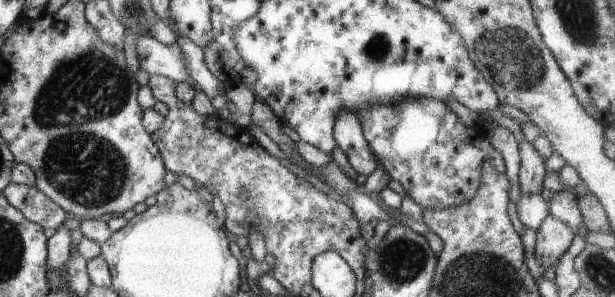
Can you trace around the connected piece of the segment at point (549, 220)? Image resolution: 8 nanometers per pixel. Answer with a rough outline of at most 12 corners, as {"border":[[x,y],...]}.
{"border":[[549,215],[539,227],[535,258],[555,268],[573,242],[573,230]]}

